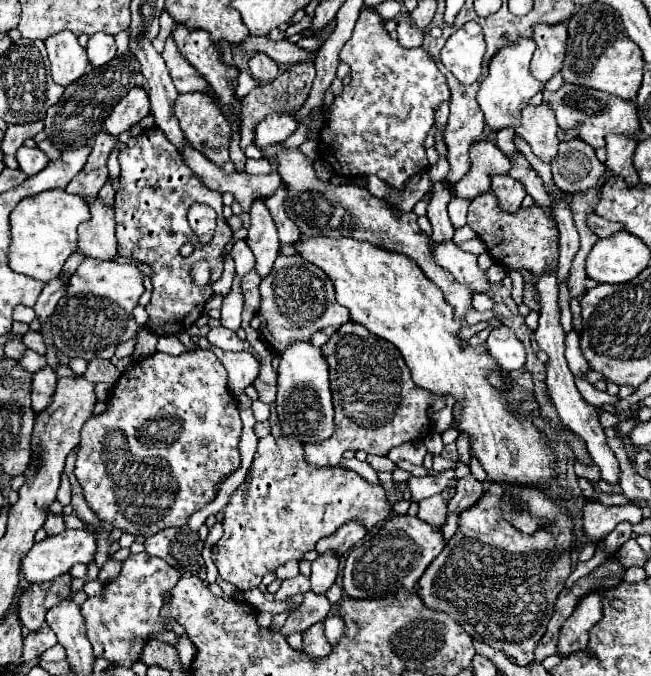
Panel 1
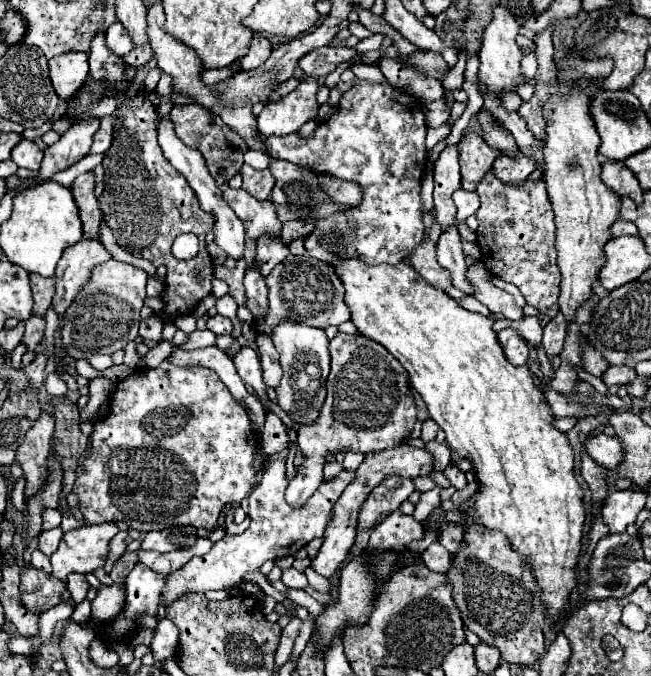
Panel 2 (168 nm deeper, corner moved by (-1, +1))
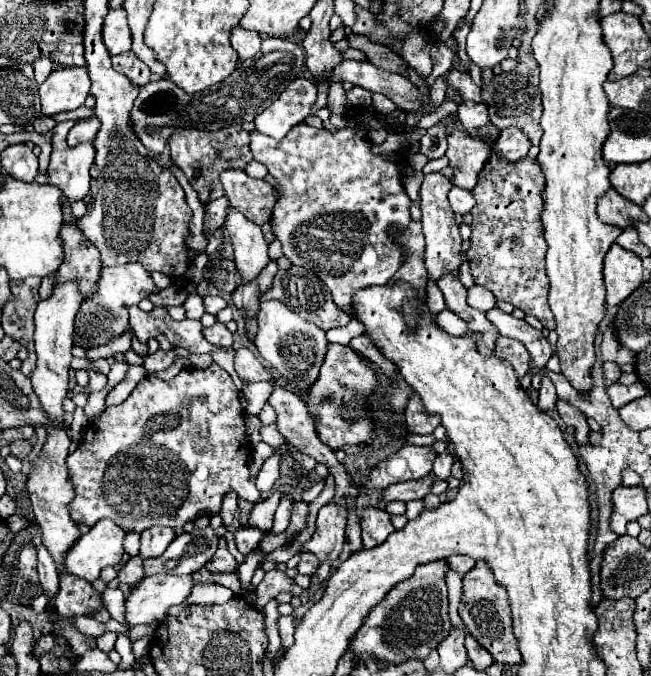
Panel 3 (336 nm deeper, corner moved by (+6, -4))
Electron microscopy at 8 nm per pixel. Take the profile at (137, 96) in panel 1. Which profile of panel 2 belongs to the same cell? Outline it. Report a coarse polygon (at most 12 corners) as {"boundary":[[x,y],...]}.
{"boundary":[[115,116],[101,118],[89,154],[103,154],[113,140]]}

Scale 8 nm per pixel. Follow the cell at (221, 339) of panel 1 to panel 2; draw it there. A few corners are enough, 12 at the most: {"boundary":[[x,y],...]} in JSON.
{"boundary":[[195,330],[179,348],[195,350],[215,344],[215,334]]}

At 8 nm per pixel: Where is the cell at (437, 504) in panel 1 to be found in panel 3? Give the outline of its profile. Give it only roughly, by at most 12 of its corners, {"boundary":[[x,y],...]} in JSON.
{"boundary":[[466,555],[448,557],[448,567],[464,575],[476,563]]}

